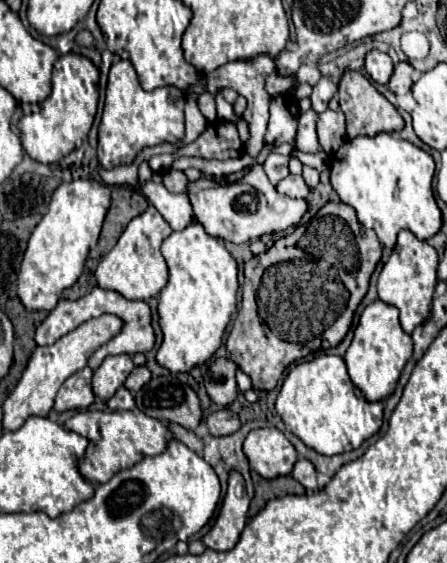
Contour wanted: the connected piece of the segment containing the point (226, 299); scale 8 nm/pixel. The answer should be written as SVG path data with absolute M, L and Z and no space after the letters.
M198 222L182 232L172 232L162 244L162 256L168 264L170 280L158 294L162 344L156 352L156 362L180 374L208 362L220 348L224 330L236 310L238 268L224 242L208 236Z

